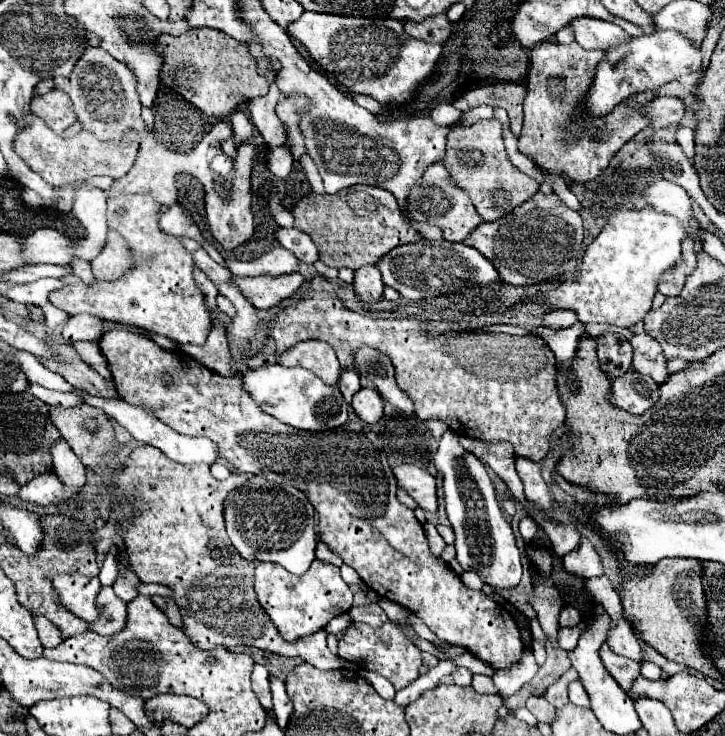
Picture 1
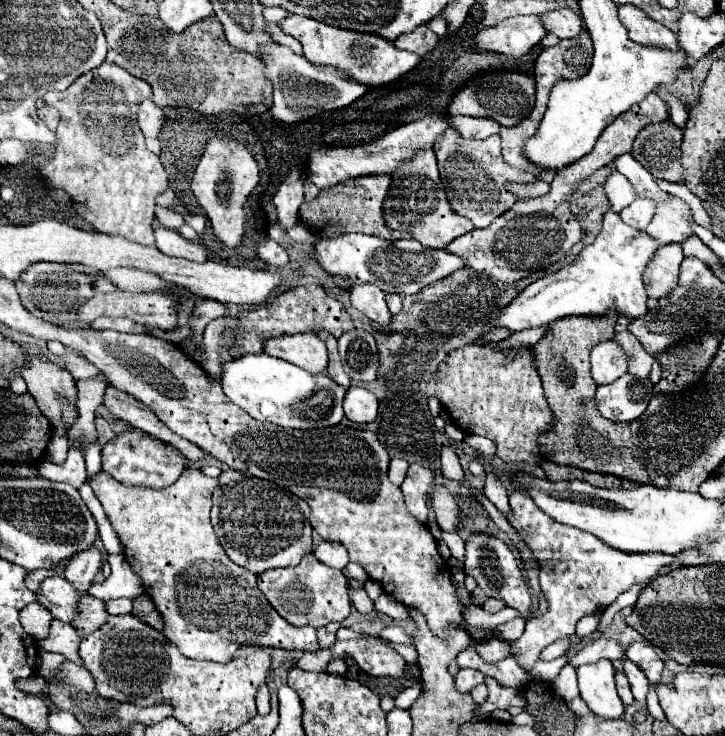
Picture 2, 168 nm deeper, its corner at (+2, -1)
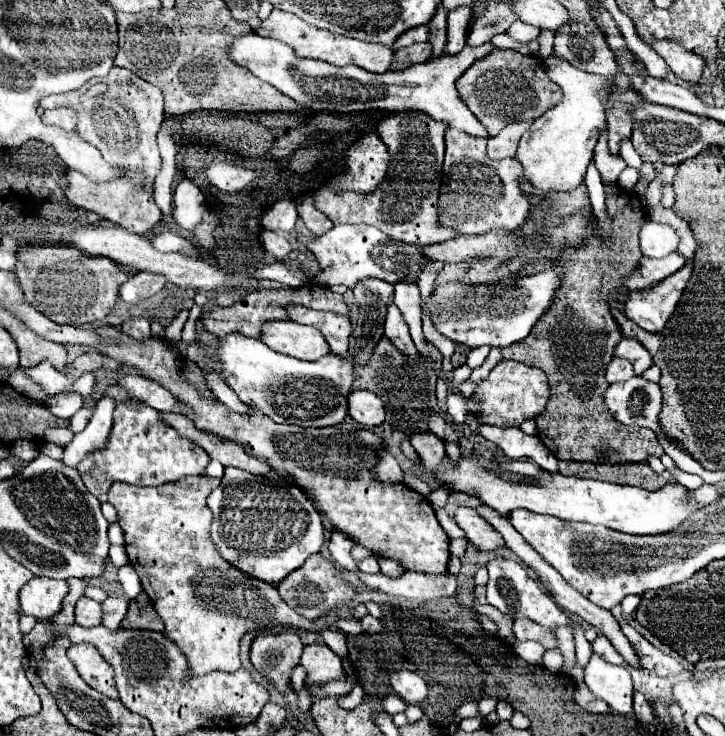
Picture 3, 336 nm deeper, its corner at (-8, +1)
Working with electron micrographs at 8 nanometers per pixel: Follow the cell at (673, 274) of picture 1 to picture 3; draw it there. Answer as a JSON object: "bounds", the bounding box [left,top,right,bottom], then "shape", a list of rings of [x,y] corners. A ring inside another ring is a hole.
{"bounds":[624,253,686,291],"shape":[[[670,253],[662,259],[648,259],[642,257],[638,261],[638,269],[634,269],[634,273],[630,273],[630,277],[626,277],[624,285],[634,291],[634,289],[644,289],[648,285],[654,285],[666,277],[670,277],[672,273],[676,273],[678,269],[682,269],[686,263],[686,259],[678,253]]]}

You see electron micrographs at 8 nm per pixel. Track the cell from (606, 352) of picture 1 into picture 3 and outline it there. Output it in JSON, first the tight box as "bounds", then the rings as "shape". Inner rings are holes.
{"bounds":[606,357,634,383],"shape":[[[614,357],[614,359],[610,361],[608,369],[606,369],[606,379],[608,379],[608,383],[626,381],[626,379],[630,379],[630,377],[634,377],[634,371],[632,371],[632,365],[630,365],[630,361]]]}

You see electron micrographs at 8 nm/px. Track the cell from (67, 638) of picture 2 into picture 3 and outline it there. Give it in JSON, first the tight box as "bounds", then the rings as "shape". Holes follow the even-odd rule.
{"bounds":[68,643,118,699],"shape":[[[72,643],[68,649],[70,661],[76,665],[80,677],[98,693],[118,699],[118,689],[114,681],[114,669],[100,657],[98,649],[90,643]]]}

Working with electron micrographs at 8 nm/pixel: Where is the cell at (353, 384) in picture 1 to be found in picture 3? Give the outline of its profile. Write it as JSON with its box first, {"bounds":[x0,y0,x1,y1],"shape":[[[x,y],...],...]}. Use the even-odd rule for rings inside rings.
{"bounds":[288,305,350,357],"shape":[[[288,305],[288,319],[302,323],[302,325],[312,325],[316,327],[324,339],[328,341],[332,353],[344,357],[348,353],[348,339],[350,339],[350,317],[342,317],[338,313],[330,311],[314,311],[302,305]]]}

